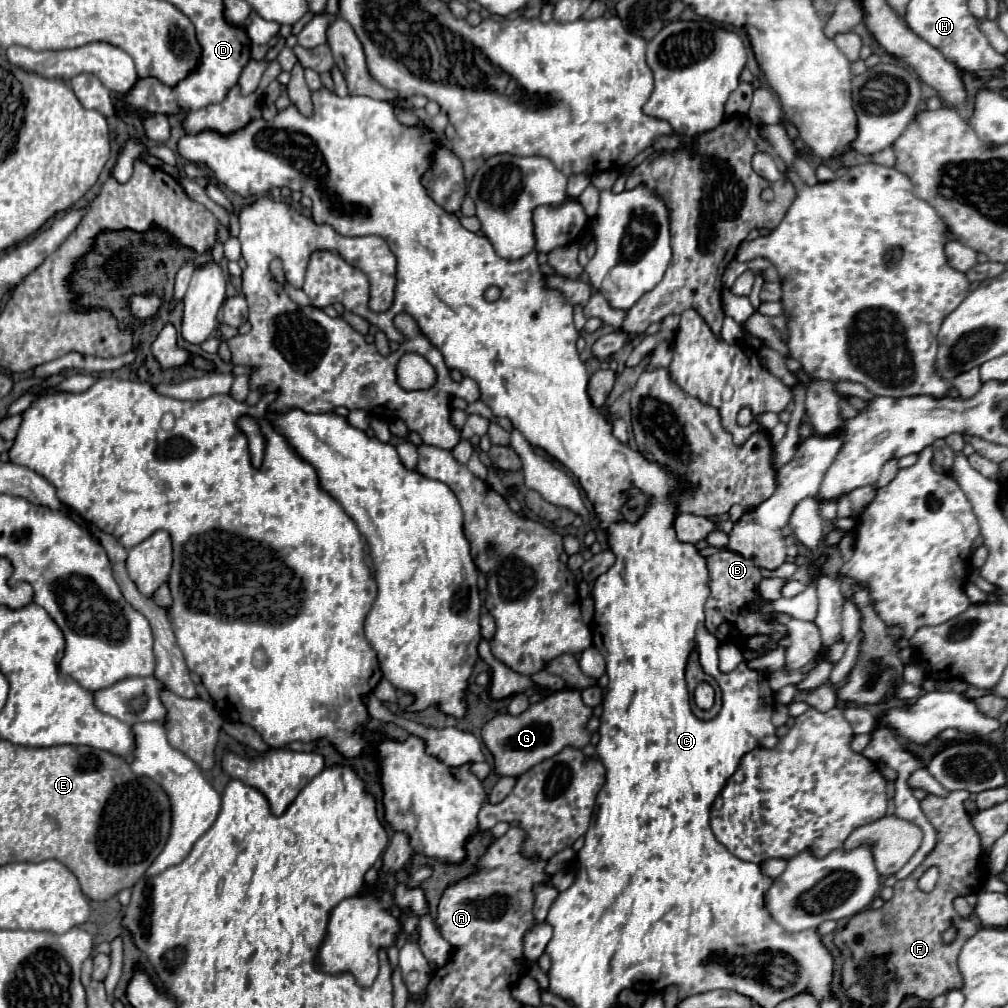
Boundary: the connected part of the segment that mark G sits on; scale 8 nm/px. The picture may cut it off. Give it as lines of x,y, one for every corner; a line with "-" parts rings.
561,689
551,693
539,703
533,703
529,711
521,715
497,715
489,723
485,723
481,737
485,747
495,757
495,771
499,775
511,775
519,777
529,767
541,763
541,759
547,759
549,755
555,755
563,747
585,747
591,739
591,733
587,731
587,721
591,717
591,707
587,707
581,701
581,693
573,689

